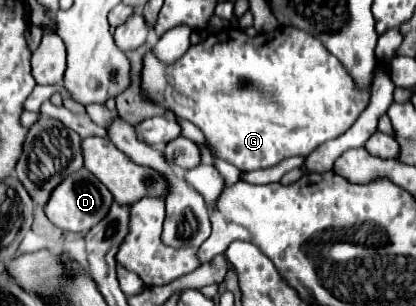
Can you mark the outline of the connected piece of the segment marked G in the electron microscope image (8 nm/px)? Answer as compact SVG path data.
M228 27L228 29L222 29L222 31L216 31L216 33L210 33L202 43L198 45L192 45L174 65L162 65L154 53L148 53L144 57L144 69L142 69L142 87L144 91L152 97L152 101L164 105L166 109L170 109L172 113L176 113L178 117L194 123L206 137L206 143L208 143L208 149L212 153L212 157L218 157L218 159L224 159L228 163L232 163L234 167L238 167L240 171L256 171L256 169L266 169L266 167L272 167L276 165L278 161L286 159L286 157L292 157L292 155L310 155L320 143L328 141L328 139L336 139L340 137L340 133L346 133L350 129L350 125L356 121L358 113L366 107L366 101L368 101L368 95L370 91L366 93L358 93L358 89L354 89L354 81L350 81L348 73L342 69L340 61L326 51L326 47L316 39L312 37L310 33L302 31L302 29L294 29L294 27L278 27L276 31L272 33L264 33L264 35L256 35L256 37L248 37L242 29L234 29L234 27Z

